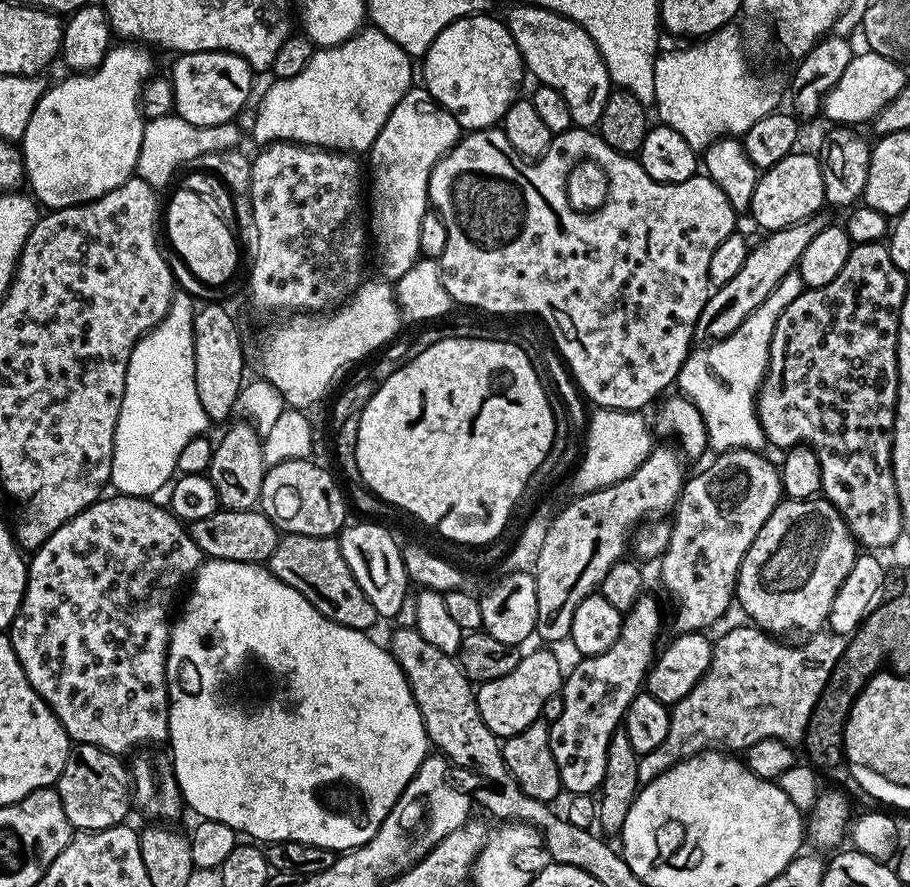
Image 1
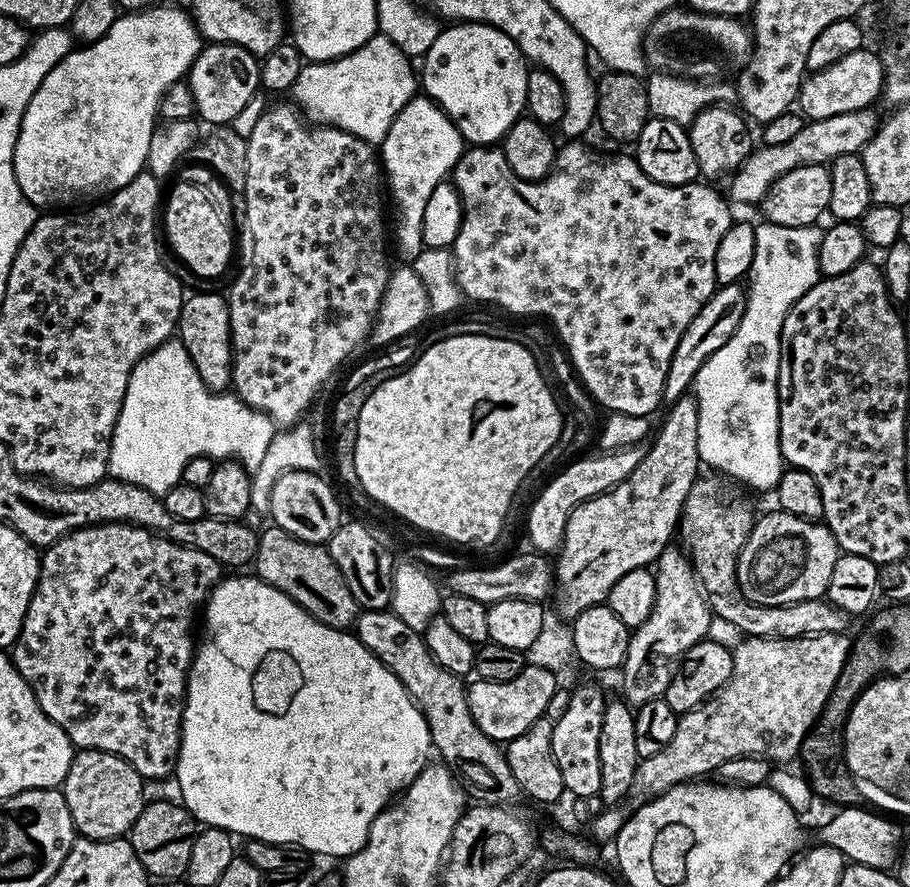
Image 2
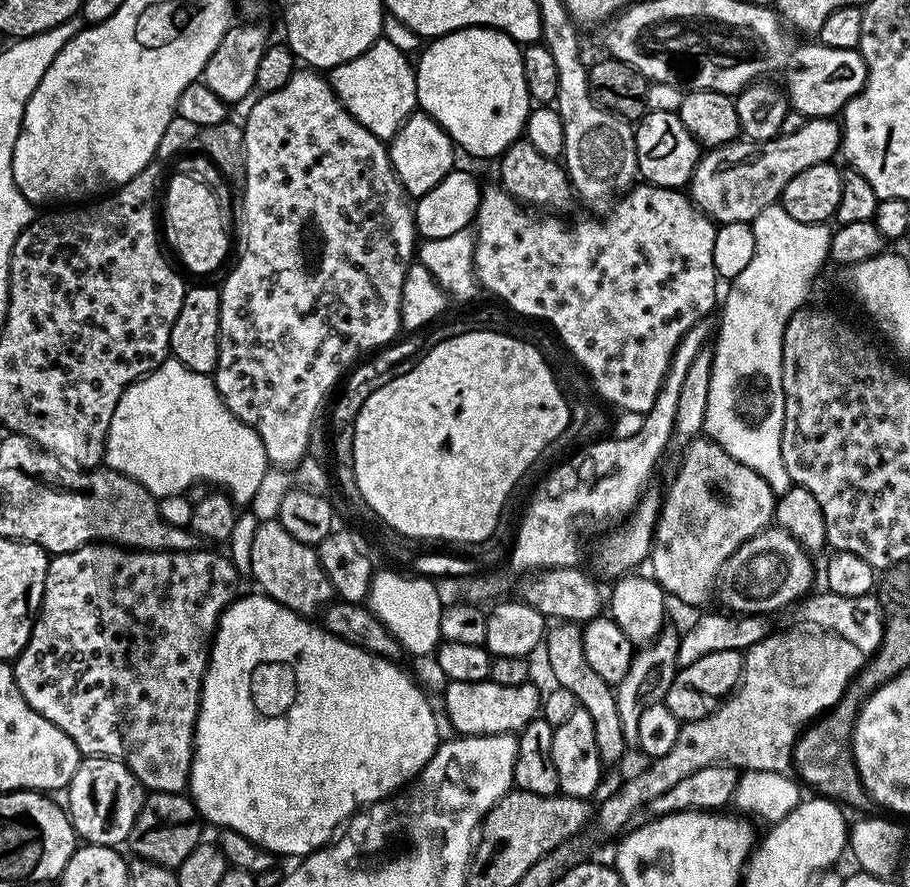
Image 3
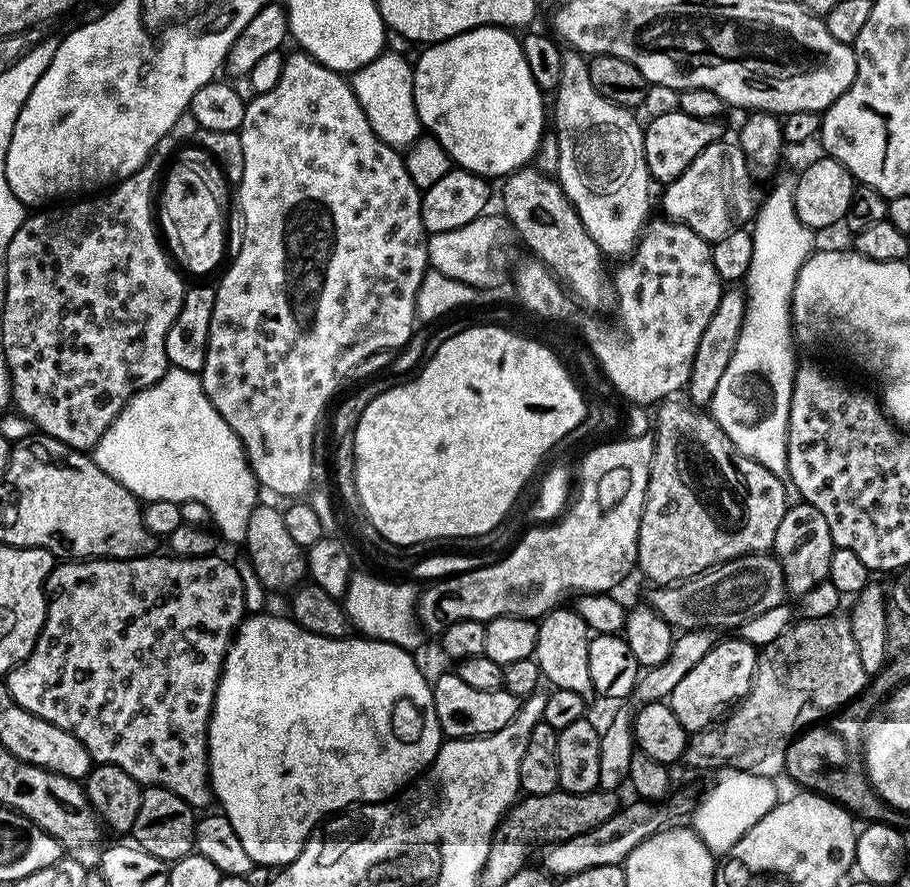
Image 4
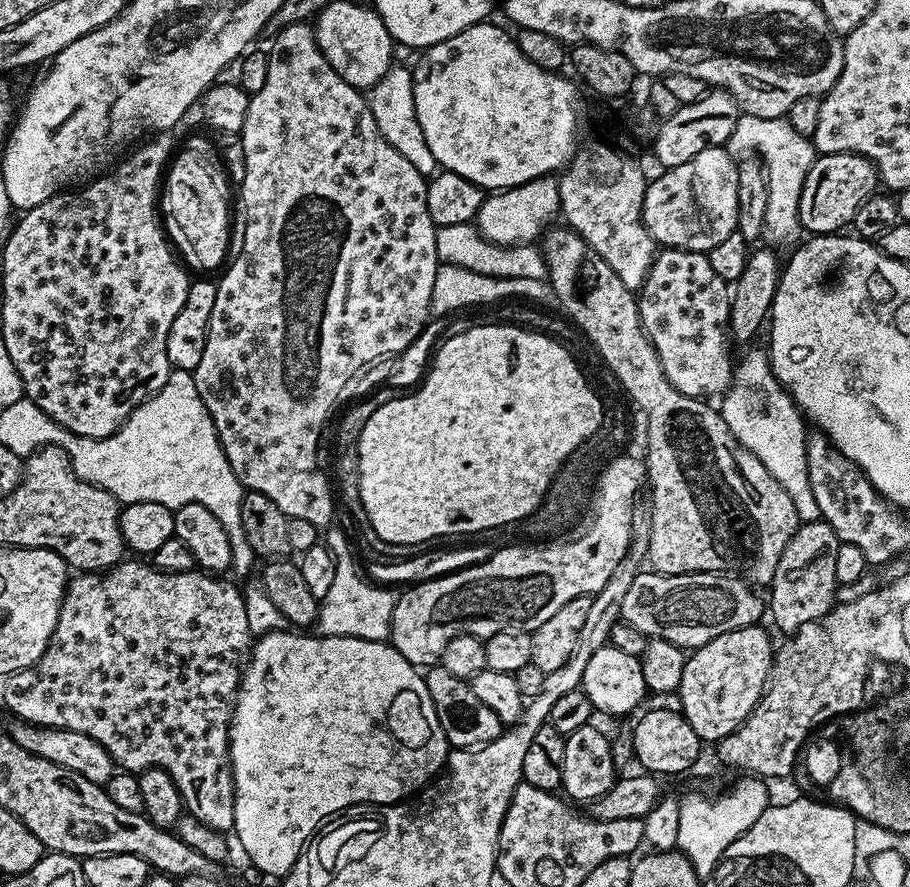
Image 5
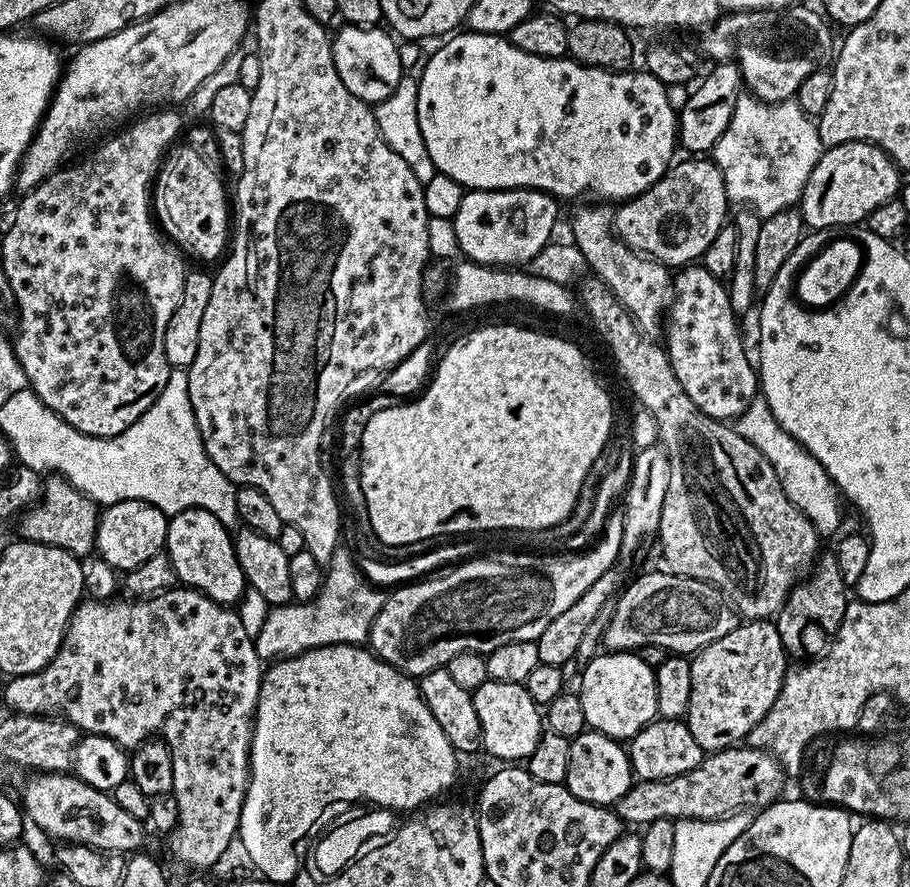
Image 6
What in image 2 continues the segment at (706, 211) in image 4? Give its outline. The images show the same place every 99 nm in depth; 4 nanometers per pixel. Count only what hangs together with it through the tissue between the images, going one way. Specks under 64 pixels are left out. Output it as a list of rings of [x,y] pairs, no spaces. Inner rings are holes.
[[[860,108],[857,112],[847,112],[846,114],[834,114],[834,118],[822,118],[821,120],[808,120],[790,138],[790,142],[782,142],[782,146],[753,147],[751,154],[738,166],[735,172],[731,173],[727,181],[728,192],[726,196],[729,201],[737,200],[740,204],[759,205],[763,201],[764,195],[768,193],[770,186],[778,180],[782,174],[798,166],[806,164],[831,165],[834,158],[850,152],[859,153],[867,146],[870,138],[878,127],[878,116],[875,116],[872,108]]]

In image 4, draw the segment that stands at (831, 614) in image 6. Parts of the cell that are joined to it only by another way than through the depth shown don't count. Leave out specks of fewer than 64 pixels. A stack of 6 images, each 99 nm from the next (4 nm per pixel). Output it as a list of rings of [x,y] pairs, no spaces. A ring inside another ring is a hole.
[[[789,503],[786,514],[782,514],[782,522],[778,525],[778,534],[774,534],[771,551],[782,566],[785,593],[789,597],[801,598],[827,581],[834,545],[821,511],[808,503],[797,503]]]

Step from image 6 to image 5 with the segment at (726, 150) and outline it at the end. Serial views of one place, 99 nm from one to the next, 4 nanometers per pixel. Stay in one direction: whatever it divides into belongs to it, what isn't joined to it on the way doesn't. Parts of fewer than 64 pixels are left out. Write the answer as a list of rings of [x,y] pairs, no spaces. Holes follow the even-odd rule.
[[[744,114],[734,126],[734,134],[728,139],[726,147],[733,154],[758,154],[758,159],[764,166],[764,174],[768,178],[768,201],[764,223],[767,239],[772,239],[773,245],[788,244],[796,239],[799,241],[802,236],[802,186],[806,182],[810,166],[818,155],[815,144],[809,137],[798,134],[798,130],[794,130],[794,126],[790,126],[786,118],[758,118]]]

